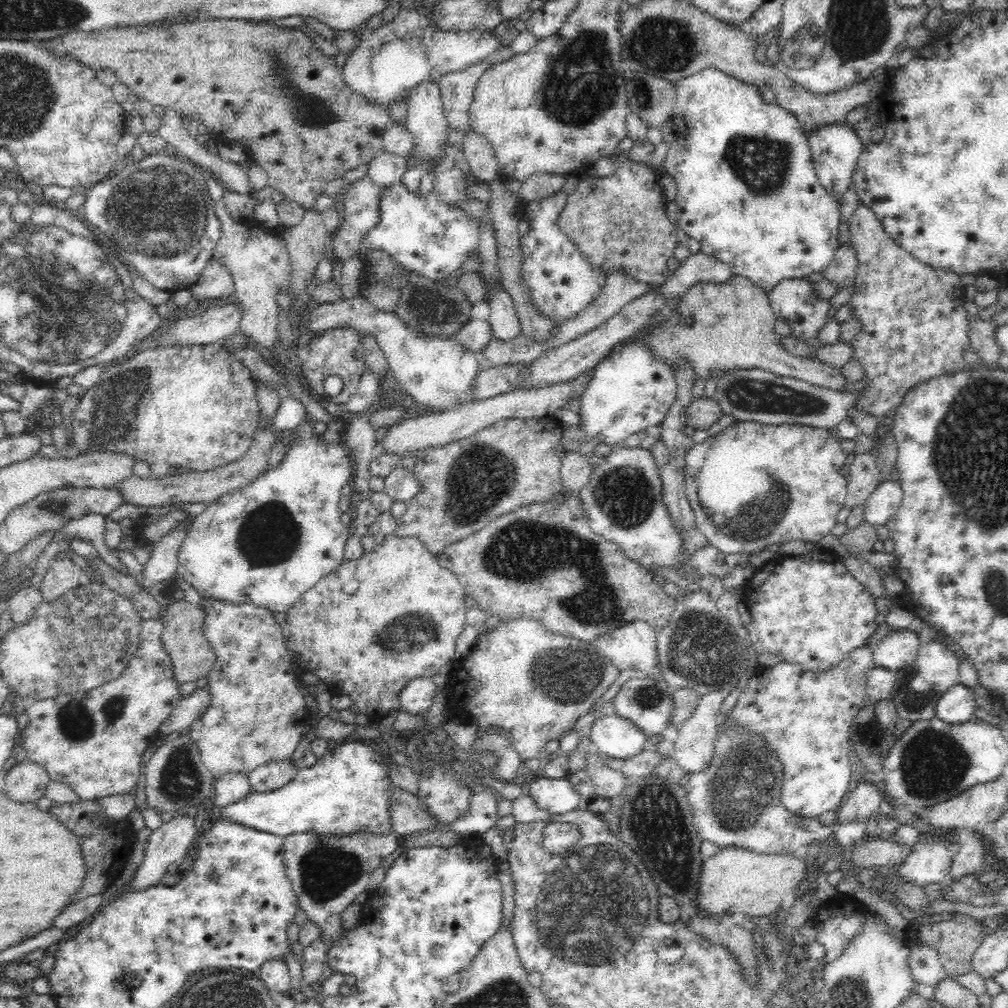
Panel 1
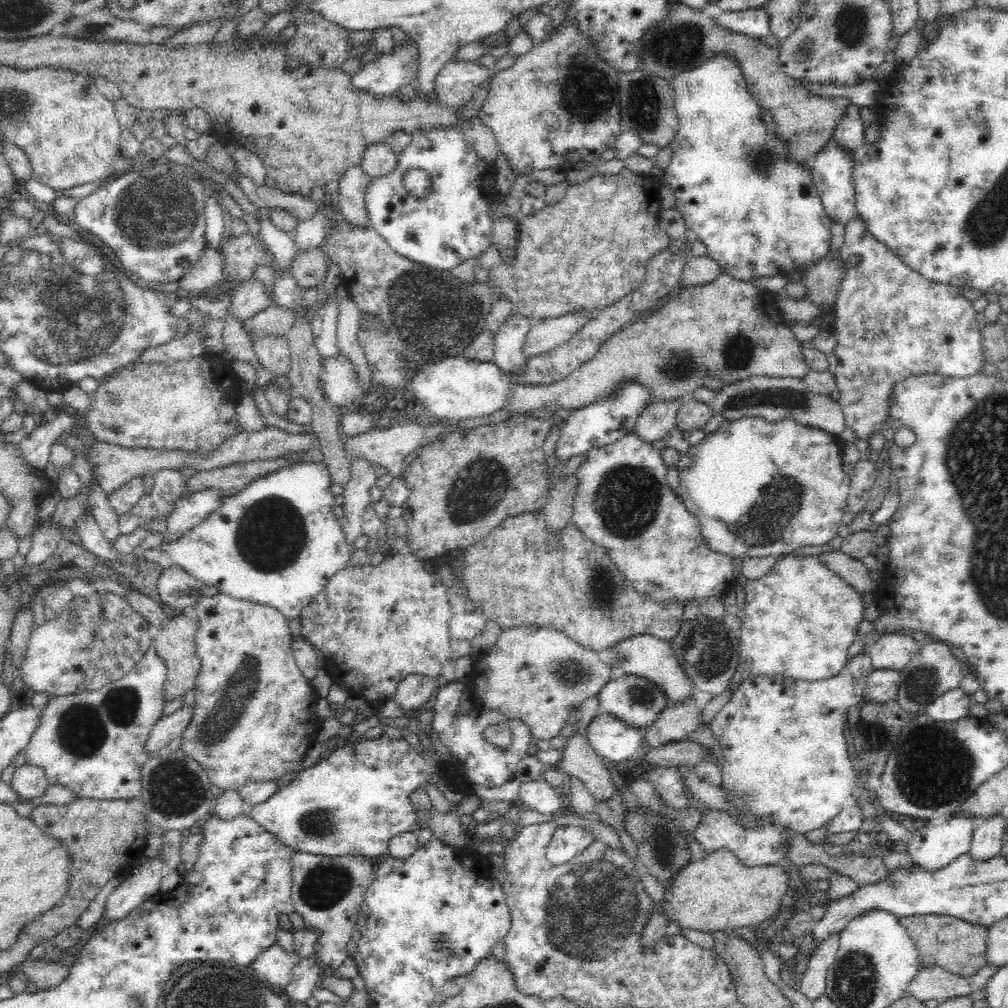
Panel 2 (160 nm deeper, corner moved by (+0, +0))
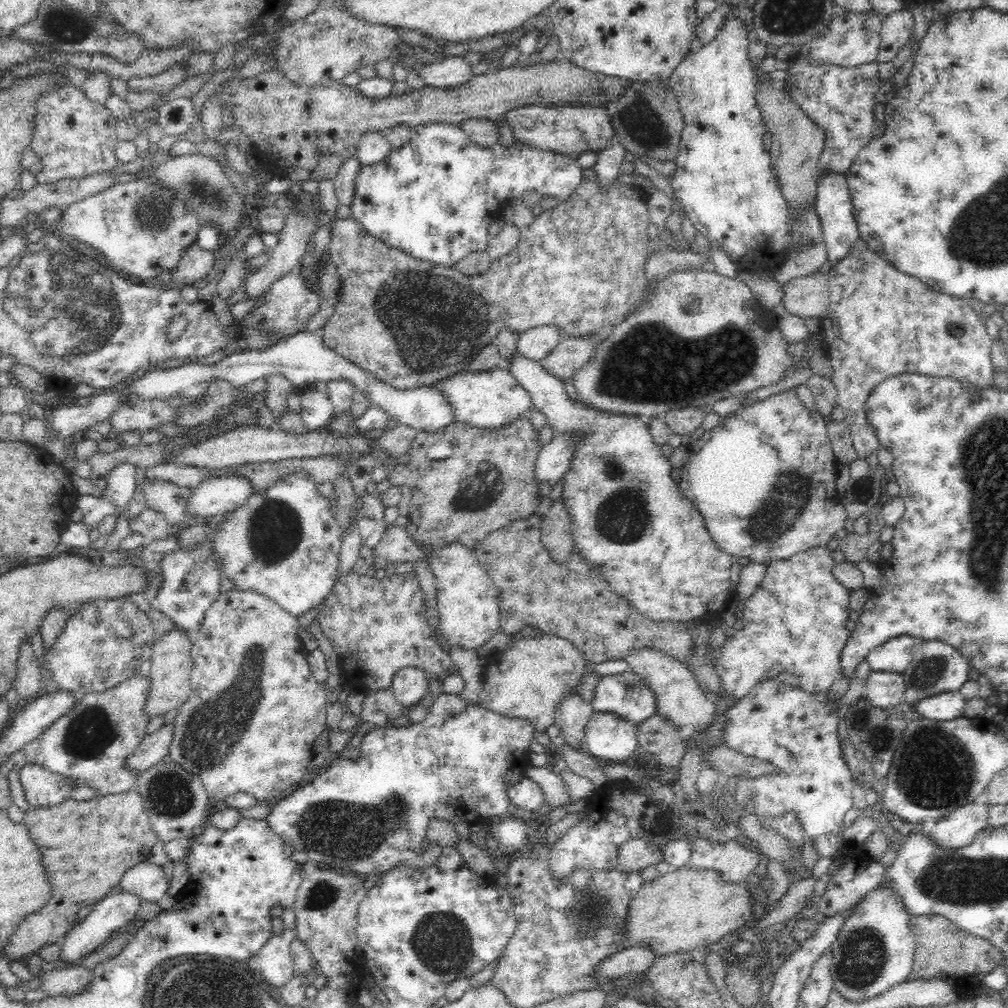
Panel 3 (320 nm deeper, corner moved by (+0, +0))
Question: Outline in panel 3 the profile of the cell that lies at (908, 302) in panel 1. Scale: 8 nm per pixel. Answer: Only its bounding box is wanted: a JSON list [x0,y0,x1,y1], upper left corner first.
[820,239,996,458]

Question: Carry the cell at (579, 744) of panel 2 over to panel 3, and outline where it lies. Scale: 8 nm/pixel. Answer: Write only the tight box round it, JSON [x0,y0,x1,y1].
[552,687,593,749]

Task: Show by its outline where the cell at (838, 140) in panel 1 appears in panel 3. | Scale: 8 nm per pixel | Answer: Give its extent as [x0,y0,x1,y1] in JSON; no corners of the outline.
[814,176,859,266]

